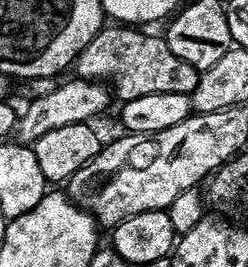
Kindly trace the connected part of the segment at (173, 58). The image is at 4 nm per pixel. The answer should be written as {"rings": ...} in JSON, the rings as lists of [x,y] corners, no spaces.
{"rings":[[[131,25],[103,26],[97,37],[93,37],[93,41],[89,41],[89,45],[85,45],[85,49],[81,49],[75,58],[74,74],[81,79],[94,79],[110,85],[114,94],[118,98],[120,95],[120,100],[123,101],[133,97],[149,97],[149,93],[190,95],[193,89],[197,89],[201,74],[198,69],[189,65],[189,61],[181,61],[181,57],[169,49],[166,38],[142,35],[139,31],[142,30]]]}

